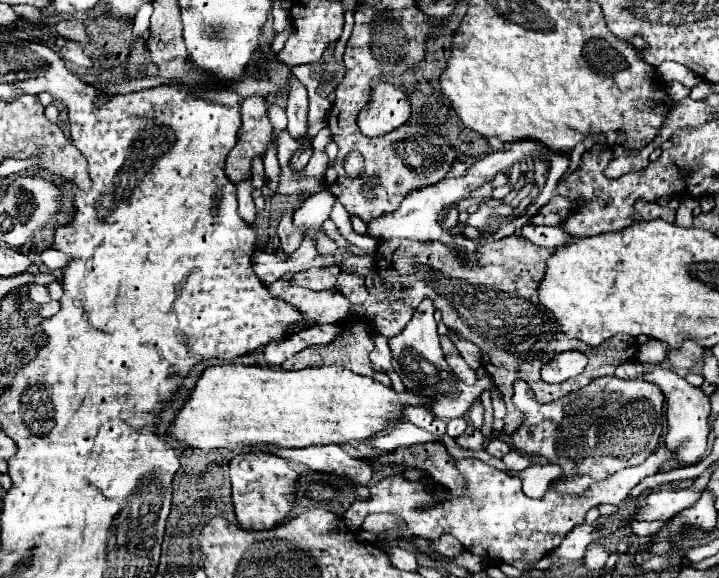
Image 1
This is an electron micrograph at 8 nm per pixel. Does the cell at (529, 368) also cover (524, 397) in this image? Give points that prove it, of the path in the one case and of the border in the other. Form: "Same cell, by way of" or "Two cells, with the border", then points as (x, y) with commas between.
Two cells, with the border (521, 425), (524, 425), (525, 414), (518, 410), (512, 402), (513, 385), (518, 380), (523, 380), (531, 386), (539, 403), (552, 402)

